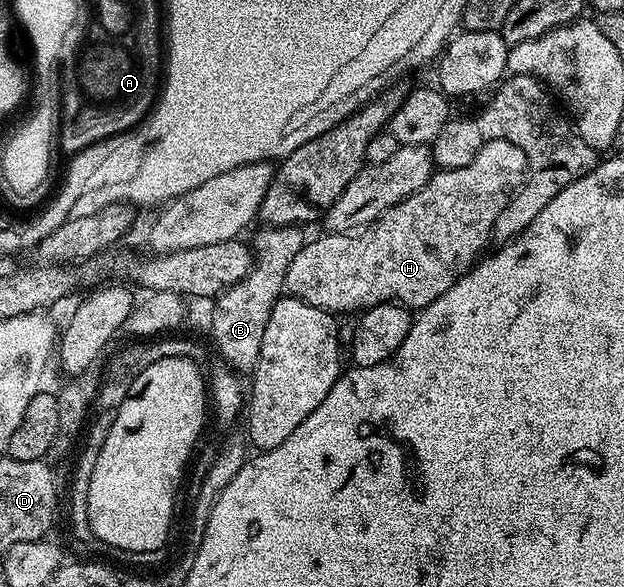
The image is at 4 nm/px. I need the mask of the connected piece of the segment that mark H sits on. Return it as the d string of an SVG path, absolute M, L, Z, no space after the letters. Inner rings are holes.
M491 140L487 144L483 144L483 148L479 148L479 152L475 156L475 160L471 160L471 164L463 164L463 168L455 168L454 170L438 169L422 190L407 196L407 200L395 204L390 210L379 215L375 222L370 222L368 226L348 234L325 232L322 233L322 238L317 238L314 242L313 239L306 241L304 248L295 256L295 260L291 260L291 264L287 268L284 293L288 297L303 300L320 310L328 310L334 316L342 316L341 314L347 313L348 310L361 312L368 307L379 305L380 302L395 302L420 312L439 296L443 296L443 292L447 292L447 288L451 288L451 284L455 284L457 279L462 278L482 257L483 251L481 249L487 244L490 245L495 220L499 220L499 212L503 212L503 208L507 208L507 204L513 200L514 194L524 186L529 175L529 161L523 152L523 148L519 148L507 140Z

